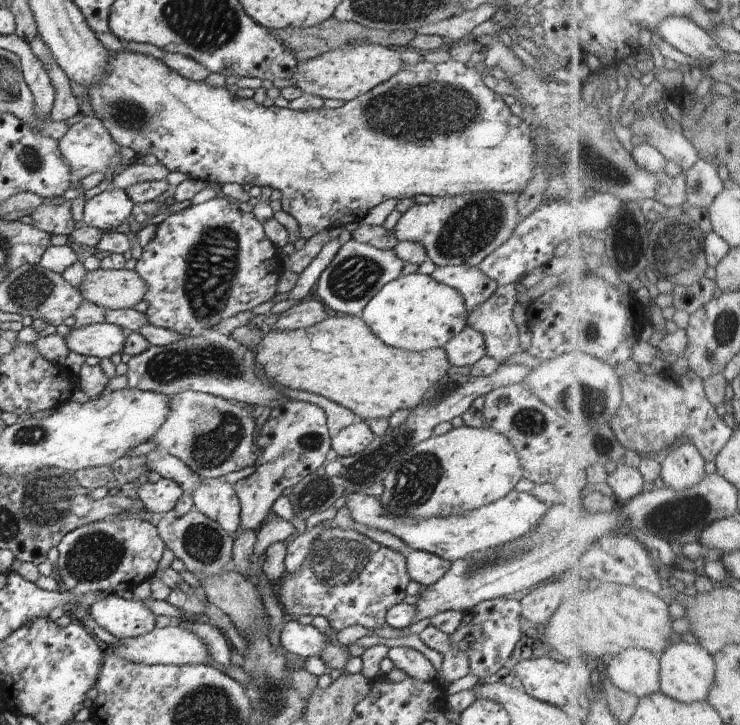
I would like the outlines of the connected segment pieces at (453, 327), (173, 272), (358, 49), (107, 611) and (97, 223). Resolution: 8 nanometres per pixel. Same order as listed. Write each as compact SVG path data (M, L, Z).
M416 272L386 284L368 302L361 318L372 333L386 345L410 352L444 347L467 326L464 300L454 288L437 282L430 275Z
M218 194L217 197L204 203L190 205L178 213L160 218L157 224L156 236L143 249L144 252L142 252L142 256L140 256L138 264L136 264L135 272L140 274L140 277L147 285L148 292L144 296L144 301L148 302L146 312L148 321L158 328L175 331L178 337L199 337L202 330L213 329L218 322L222 322L222 320L226 320L239 312L251 311L259 304L271 300L277 294L278 279L283 272L278 248L266 236L263 225L252 213L242 211L238 202L222 194Z
M348 45L343 49L336 49L297 63L292 78L293 86L298 87L303 94L313 94L323 99L338 99L342 102L351 101L400 72L406 65L400 51L401 49L396 46Z
M110 594L89 611L98 626L120 640L137 638L155 629L157 616L142 600L124 600Z
M106 189L84 203L82 220L84 225L110 230L126 222L134 209L137 207L124 189Z

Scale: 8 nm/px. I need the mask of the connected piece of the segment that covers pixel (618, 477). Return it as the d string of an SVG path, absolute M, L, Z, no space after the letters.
M624 464L613 467L612 474L608 478L609 486L621 503L630 502L641 496L645 490L646 481L648 481L646 476L639 468Z

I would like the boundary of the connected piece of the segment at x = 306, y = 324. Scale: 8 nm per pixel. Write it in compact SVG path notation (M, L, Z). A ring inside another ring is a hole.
M304 300L299 304L288 308L286 312L282 312L275 324L269 326L272 330L296 330L306 329L316 324L321 324L322 320L328 318L330 312L324 308L323 304L318 300Z

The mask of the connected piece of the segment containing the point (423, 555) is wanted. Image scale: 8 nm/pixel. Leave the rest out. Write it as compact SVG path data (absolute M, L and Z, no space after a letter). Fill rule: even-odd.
M414 551L407 558L407 566L410 579L428 587L444 578L452 564L432 553Z

